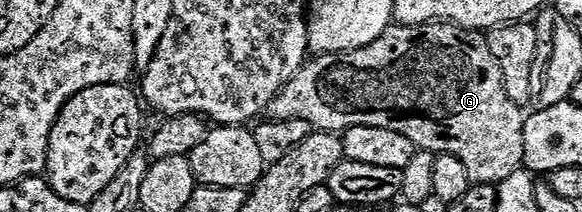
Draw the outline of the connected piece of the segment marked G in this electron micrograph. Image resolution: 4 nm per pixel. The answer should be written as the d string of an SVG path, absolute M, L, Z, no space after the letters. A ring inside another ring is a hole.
M436 21L420 27L392 25L379 37L357 49L338 55L308 58L303 67L279 90L269 104L273 119L309 121L315 131L342 133L351 127L393 129L401 137L409 137L416 149L438 155L452 155L465 165L472 184L498 185L505 177L520 170L523 163L524 112L505 93L505 81L493 53L489 53L487 37L481 31L467 31L453 23Z

